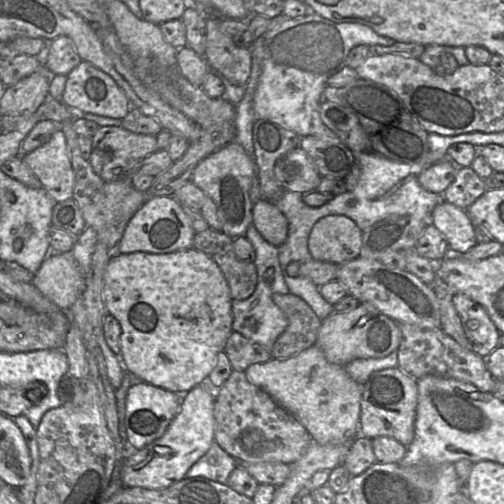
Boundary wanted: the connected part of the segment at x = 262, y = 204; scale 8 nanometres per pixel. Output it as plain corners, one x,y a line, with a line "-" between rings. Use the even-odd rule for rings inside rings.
258,199
252,206
252,225
270,244
279,247
288,235
288,221
274,202

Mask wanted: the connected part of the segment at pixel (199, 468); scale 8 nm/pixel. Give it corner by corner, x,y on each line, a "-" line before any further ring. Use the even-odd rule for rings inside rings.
214,442
209,451
188,471
186,478
204,478
228,485
231,473
239,462

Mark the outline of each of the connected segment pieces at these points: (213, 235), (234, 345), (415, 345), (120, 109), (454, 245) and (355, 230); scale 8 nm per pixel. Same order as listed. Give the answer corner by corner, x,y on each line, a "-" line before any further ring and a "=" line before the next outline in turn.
211,228
195,233
193,247
211,257
225,276
233,299
245,300
257,286
255,263
240,259
233,249
233,238
=
234,330
227,340
224,352
228,355
233,369
238,371
246,371
251,365
272,358
271,350
=
399,324
401,341
398,347
398,368
407,376
417,380
432,375
456,379
474,385
479,390
494,393
495,379
488,371
486,359
472,349
463,348
441,328
421,329
410,324
=
82,61
67,75
61,102
70,109
117,119
125,118
132,108
126,94
117,82
87,61
=
442,201
434,208
430,223
444,236
454,255
463,255
478,243
467,211
449,202
=
330,215
313,226
308,238
312,259
337,266
360,256
362,231
346,216

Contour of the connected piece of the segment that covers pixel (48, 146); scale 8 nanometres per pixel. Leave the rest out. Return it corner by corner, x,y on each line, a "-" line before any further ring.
58,129
44,145
21,154
21,158
55,203
73,198
74,172
62,129

